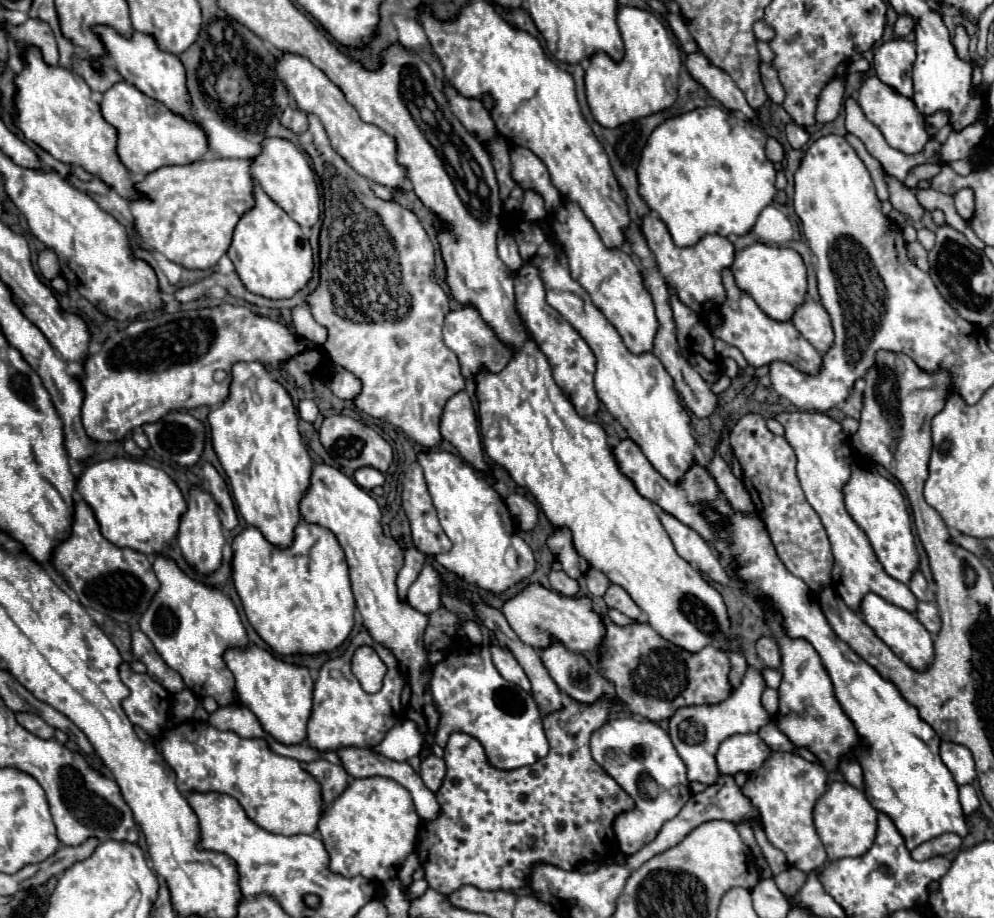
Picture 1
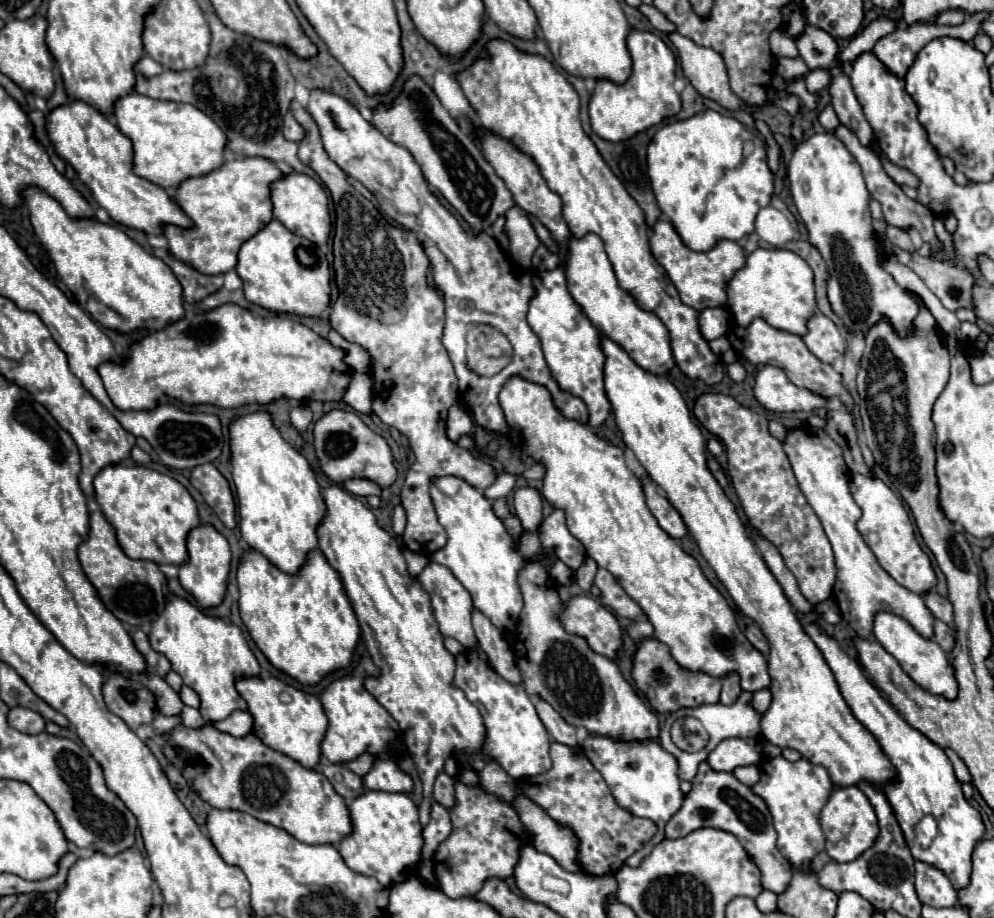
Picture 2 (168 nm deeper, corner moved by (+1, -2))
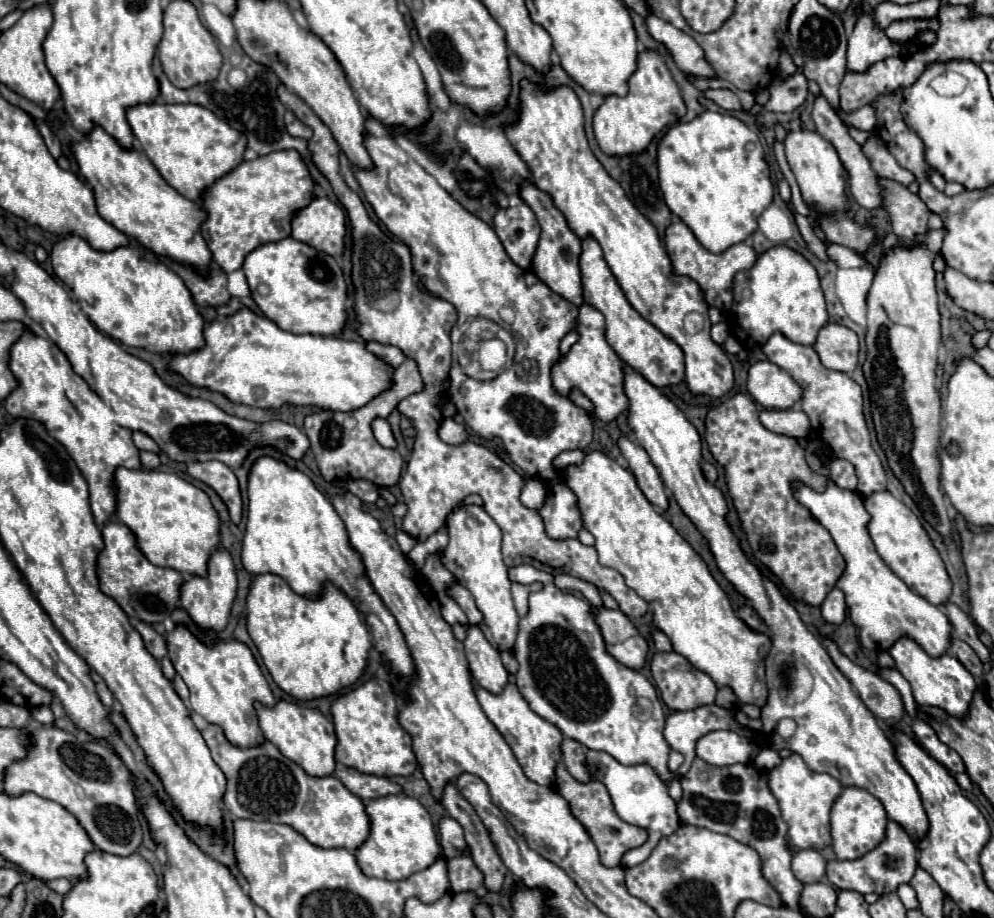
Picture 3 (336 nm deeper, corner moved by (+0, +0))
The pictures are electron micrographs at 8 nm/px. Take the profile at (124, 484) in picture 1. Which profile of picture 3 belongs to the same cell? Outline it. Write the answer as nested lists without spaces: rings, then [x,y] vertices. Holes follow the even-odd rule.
[[[118,468],[112,478],[112,486],[116,490],[116,518],[126,524],[132,534],[136,536],[138,550],[156,566],[172,568],[182,574],[194,574],[194,576],[206,576],[206,562],[214,548],[220,544],[218,538],[218,514],[214,512],[210,498],[196,488],[194,484],[178,478],[176,474],[166,474],[160,470],[128,470]]]

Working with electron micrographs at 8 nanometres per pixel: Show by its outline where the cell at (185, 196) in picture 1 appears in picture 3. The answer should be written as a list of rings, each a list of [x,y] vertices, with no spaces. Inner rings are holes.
[[[296,150],[270,152],[266,156],[244,160],[226,176],[210,184],[200,200],[206,220],[200,232],[216,262],[224,272],[242,268],[248,252],[264,242],[276,242],[290,236],[290,220],[296,210],[312,198],[312,178]]]

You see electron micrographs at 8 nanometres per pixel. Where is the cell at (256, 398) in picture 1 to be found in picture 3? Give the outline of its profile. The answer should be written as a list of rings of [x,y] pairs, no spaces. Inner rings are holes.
[[[262,456],[258,458],[248,474],[248,522],[246,522],[246,534],[242,542],[242,562],[244,568],[254,576],[254,574],[278,574],[288,584],[296,594],[314,598],[320,594],[322,584],[328,580],[336,584],[344,594],[348,594],[352,600],[358,598],[358,610],[366,616],[366,622],[372,630],[374,636],[374,646],[380,652],[382,660],[388,660],[392,666],[392,674],[412,674],[414,664],[408,652],[408,646],[402,638],[402,632],[394,620],[394,616],[384,608],[382,600],[378,594],[372,590],[364,576],[364,566],[360,562],[360,556],[350,548],[348,544],[348,534],[344,528],[344,522],[336,514],[334,506],[330,500],[314,486],[314,482],[300,470],[290,468],[284,460],[276,460],[272,456]]]

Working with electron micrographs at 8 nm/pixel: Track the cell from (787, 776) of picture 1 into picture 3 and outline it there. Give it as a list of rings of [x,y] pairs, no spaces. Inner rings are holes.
[[[792,754],[784,758],[770,774],[768,774],[768,788],[776,796],[782,818],[788,824],[788,846],[796,854],[804,848],[814,848],[822,850],[824,846],[830,844],[830,808],[838,794],[842,792],[842,786],[836,778],[830,774],[818,774],[810,772],[806,762],[798,756]]]

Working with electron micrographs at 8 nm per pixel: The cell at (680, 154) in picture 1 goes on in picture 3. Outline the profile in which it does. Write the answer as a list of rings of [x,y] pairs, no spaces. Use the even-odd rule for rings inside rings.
[[[708,110],[690,122],[678,122],[668,128],[664,138],[658,142],[658,178],[670,212],[676,214],[694,232],[698,242],[714,254],[724,252],[732,244],[744,242],[758,228],[756,220],[764,208],[772,204],[774,194],[758,134],[734,116]],[[748,142],[756,144],[756,148],[750,152],[746,150]]]

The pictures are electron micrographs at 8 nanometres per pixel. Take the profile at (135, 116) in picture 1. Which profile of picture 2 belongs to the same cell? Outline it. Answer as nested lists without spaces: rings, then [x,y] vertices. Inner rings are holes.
[[[129,94],[115,102],[119,130],[131,138],[135,150],[135,174],[173,192],[183,180],[205,176],[223,164],[225,132],[193,104],[161,102],[141,94]]]

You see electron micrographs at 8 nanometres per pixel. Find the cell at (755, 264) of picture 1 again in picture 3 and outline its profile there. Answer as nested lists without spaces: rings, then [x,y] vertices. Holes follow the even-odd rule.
[[[772,246],[764,254],[758,256],[756,264],[750,270],[738,272],[734,276],[734,286],[732,286],[734,302],[728,314],[728,326],[732,336],[744,346],[744,348],[758,348],[762,346],[770,334],[780,332],[788,340],[812,346],[816,340],[818,330],[828,322],[826,314],[826,302],[822,296],[822,288],[818,288],[818,272],[814,272],[814,266],[796,250],[788,246]]]

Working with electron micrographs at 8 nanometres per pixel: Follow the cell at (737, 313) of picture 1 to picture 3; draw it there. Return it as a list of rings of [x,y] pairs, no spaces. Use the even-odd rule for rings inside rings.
[[[774,332],[762,344],[762,352],[766,354],[766,358],[770,362],[778,364],[802,386],[804,396],[802,396],[800,404],[802,404],[802,410],[810,418],[812,430],[830,446],[830,450],[834,452],[836,458],[848,460],[856,468],[856,476],[858,476],[856,490],[864,498],[872,492],[886,490],[886,474],[884,474],[882,462],[870,444],[870,432],[868,432],[864,412],[862,412],[860,386],[846,372],[834,372],[830,368],[822,368],[822,362],[818,360],[818,354],[814,352],[812,346],[796,344],[780,332]]]

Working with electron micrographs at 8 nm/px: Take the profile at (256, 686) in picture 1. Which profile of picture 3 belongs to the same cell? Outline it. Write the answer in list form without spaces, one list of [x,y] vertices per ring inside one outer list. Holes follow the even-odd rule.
[[[278,700],[274,706],[264,706],[260,702],[254,704],[258,712],[258,722],[264,732],[264,738],[272,742],[286,758],[300,764],[310,776],[328,776],[334,772],[334,746],[336,734],[334,724],[328,716],[324,716],[318,708],[302,708],[294,702]]]

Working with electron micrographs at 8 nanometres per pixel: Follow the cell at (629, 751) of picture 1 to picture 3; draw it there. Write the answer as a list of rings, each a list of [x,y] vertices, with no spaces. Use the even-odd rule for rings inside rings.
[[[588,750],[586,758],[588,758],[590,776],[600,780],[608,788],[614,810],[618,812],[618,816],[622,820],[626,820],[628,824],[638,824],[638,826],[648,830],[648,834],[650,834],[648,840],[640,848],[632,848],[622,856],[622,866],[624,868],[642,864],[650,856],[650,852],[656,848],[656,844],[660,842],[662,836],[674,834],[678,830],[680,820],[678,820],[678,814],[676,814],[676,800],[668,794],[666,782],[648,764],[626,766],[626,764],[620,764],[608,752],[600,752],[600,750]]]

